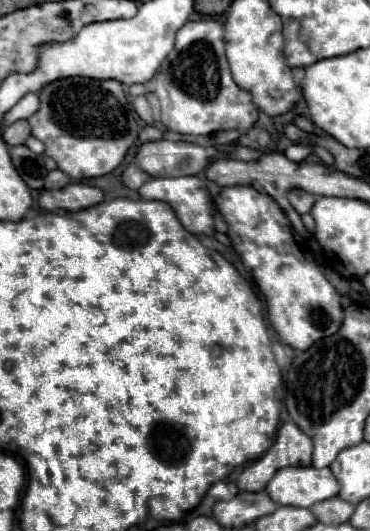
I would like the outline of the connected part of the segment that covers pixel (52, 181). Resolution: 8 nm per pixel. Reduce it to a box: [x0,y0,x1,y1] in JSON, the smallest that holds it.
[44,170,68,188]

